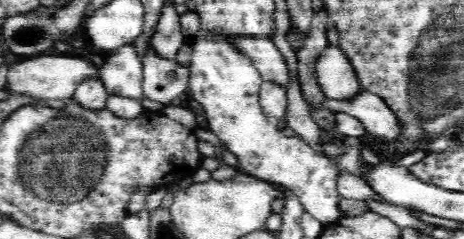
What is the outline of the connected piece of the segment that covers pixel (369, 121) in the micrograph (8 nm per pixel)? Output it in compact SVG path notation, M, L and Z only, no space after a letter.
M363 91L352 101L330 101L326 98L324 107L336 112L344 112L357 117L368 131L375 131L388 140L398 140L405 135L405 127L400 118L387 103L375 93Z

